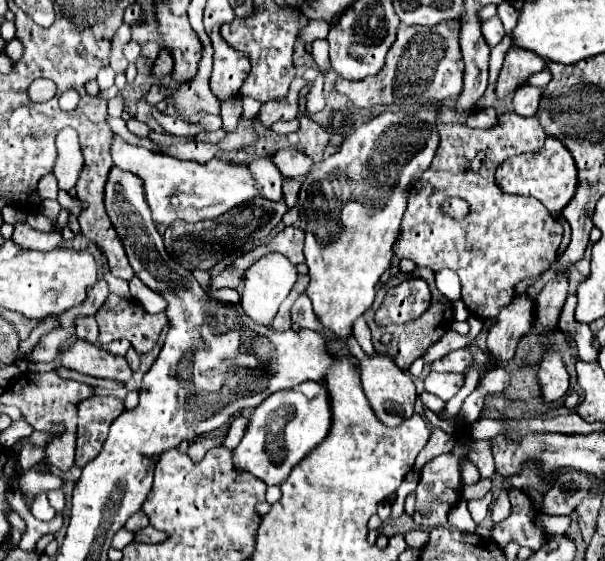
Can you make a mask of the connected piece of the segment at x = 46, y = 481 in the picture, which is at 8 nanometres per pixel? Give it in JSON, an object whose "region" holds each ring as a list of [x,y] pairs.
{"region":[[[42,460],[40,462],[46,470],[30,470],[30,472],[26,472],[26,474],[22,474],[18,480],[20,480],[20,490],[22,490],[22,494],[24,494],[24,500],[28,500],[28,506],[30,506],[30,502],[34,502],[36,500],[36,496],[42,492],[42,490],[53,490],[53,489],[61,489],[67,492],[69,497],[73,492],[75,482],[60,480],[58,476],[54,476],[52,474],[52,470],[50,470],[50,464],[46,462],[46,460]]]}

